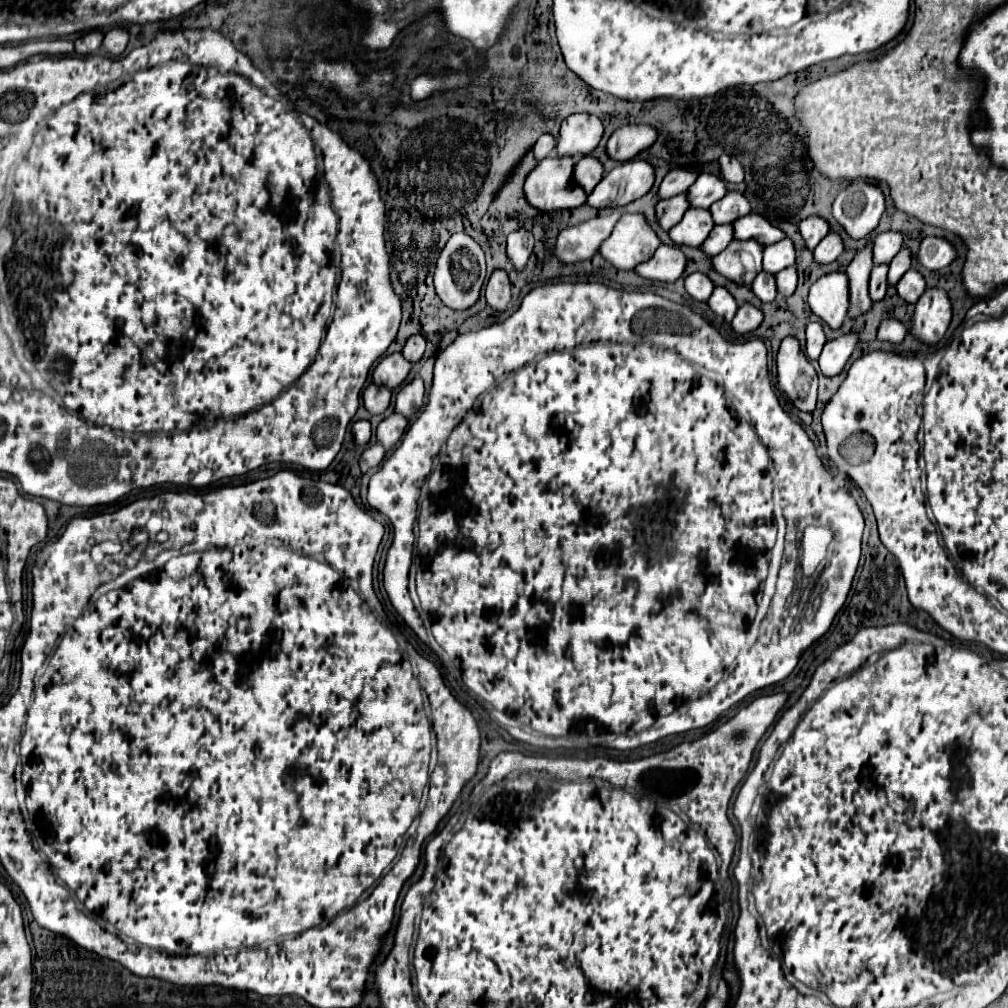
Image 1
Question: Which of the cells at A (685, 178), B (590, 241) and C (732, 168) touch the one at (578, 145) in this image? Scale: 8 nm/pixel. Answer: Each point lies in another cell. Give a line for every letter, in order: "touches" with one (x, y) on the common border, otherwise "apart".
A: apart
B: apart
C: apart

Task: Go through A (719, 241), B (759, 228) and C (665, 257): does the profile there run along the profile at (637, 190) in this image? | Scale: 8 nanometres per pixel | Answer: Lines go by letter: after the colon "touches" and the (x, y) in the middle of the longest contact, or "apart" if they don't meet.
A: apart
B: apart
C: apart

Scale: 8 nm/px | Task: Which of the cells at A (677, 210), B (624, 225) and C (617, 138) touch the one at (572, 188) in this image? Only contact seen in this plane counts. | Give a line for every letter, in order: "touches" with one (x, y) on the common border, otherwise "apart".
A: apart
B: apart
C: apart

